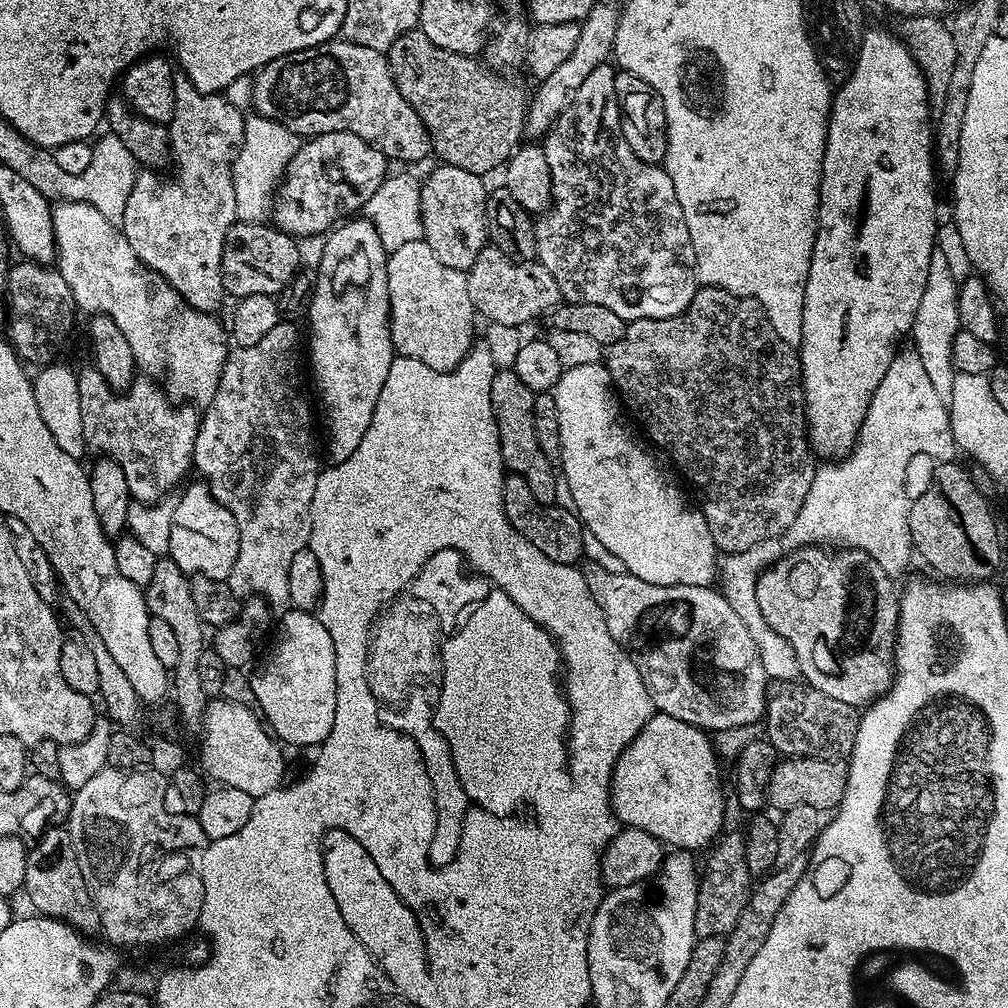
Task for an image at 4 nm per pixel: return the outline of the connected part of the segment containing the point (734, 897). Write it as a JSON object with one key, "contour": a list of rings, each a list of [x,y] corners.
{"contour":[[[740,830],[727,832],[711,845],[707,853],[708,861],[702,864],[703,872],[698,880],[700,889],[694,914],[694,930],[697,937],[727,937],[728,933],[734,930],[734,926],[738,926],[738,918],[742,915],[754,887],[754,877],[746,864],[745,833]]]}

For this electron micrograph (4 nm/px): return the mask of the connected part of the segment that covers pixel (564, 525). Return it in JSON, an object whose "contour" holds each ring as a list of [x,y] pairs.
{"contour":[[[515,474],[504,477],[502,502],[504,516],[510,522],[510,526],[514,526],[514,530],[518,530],[530,543],[538,546],[538,550],[542,550],[546,558],[554,558],[554,562],[563,564],[576,564],[585,555],[584,533],[586,529],[575,511],[556,504],[538,502],[538,498],[534,498],[534,490],[530,490],[528,481]]]}

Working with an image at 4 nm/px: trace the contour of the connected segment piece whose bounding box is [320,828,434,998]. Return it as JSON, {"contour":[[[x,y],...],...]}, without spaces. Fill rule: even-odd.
{"contour":[[[331,828],[320,839],[320,853],[326,886],[330,886],[330,894],[334,894],[334,902],[338,902],[338,910],[354,938],[391,974],[393,982],[402,985],[403,996],[433,995],[434,988],[428,985],[428,955],[420,923],[415,914],[408,911],[406,902],[398,898],[394,886],[382,878],[378,866],[374,866],[374,858],[366,854],[366,846],[346,830]]]}

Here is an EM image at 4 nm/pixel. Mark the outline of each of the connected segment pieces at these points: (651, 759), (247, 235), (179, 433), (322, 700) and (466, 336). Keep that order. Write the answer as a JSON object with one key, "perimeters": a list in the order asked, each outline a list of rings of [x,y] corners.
{"perimeters":[[[[656,712],[642,726],[642,730],[632,741],[626,746],[626,750],[622,750],[622,754],[618,758],[618,762],[612,771],[612,790],[610,793],[610,810],[614,813],[617,821],[623,827],[637,828],[638,830],[646,830],[652,837],[660,841],[661,845],[669,846],[676,850],[683,850],[693,854],[699,853],[699,848],[707,849],[721,835],[724,824],[724,788],[720,785],[720,760],[716,757],[716,752],[712,749],[709,733],[703,728],[695,728],[690,726],[690,722],[682,722],[682,718],[670,718],[670,714],[665,712]]],[[[268,222],[230,226],[222,246],[222,286],[229,297],[239,298],[250,294],[275,296],[301,271],[300,248],[287,232]]],[[[93,366],[80,368],[78,372],[78,394],[82,398],[82,426],[84,442],[101,457],[113,460],[126,474],[126,486],[133,501],[155,505],[165,499],[164,495],[192,468],[192,451],[196,432],[200,428],[200,416],[192,406],[177,406],[155,379],[136,378],[123,394],[112,390],[98,370]]],[[[289,607],[279,620],[280,625],[276,628],[276,641],[273,642],[272,649],[259,657],[255,665],[256,673],[253,671],[250,676],[254,686],[254,698],[258,698],[259,715],[266,721],[277,741],[285,745],[297,744],[300,748],[308,748],[311,744],[319,746],[327,738],[329,727],[336,717],[337,654],[334,646],[330,644],[330,634],[326,631],[326,626],[322,626],[316,612],[303,612]]],[[[421,238],[414,242],[406,242],[406,246],[398,246],[398,250],[390,253],[386,266],[386,286],[390,298],[388,325],[395,355],[414,358],[430,366],[430,370],[453,372],[474,347],[472,341],[474,309],[468,293],[467,275],[459,268],[442,266],[442,262],[434,258],[428,243]]]]}

